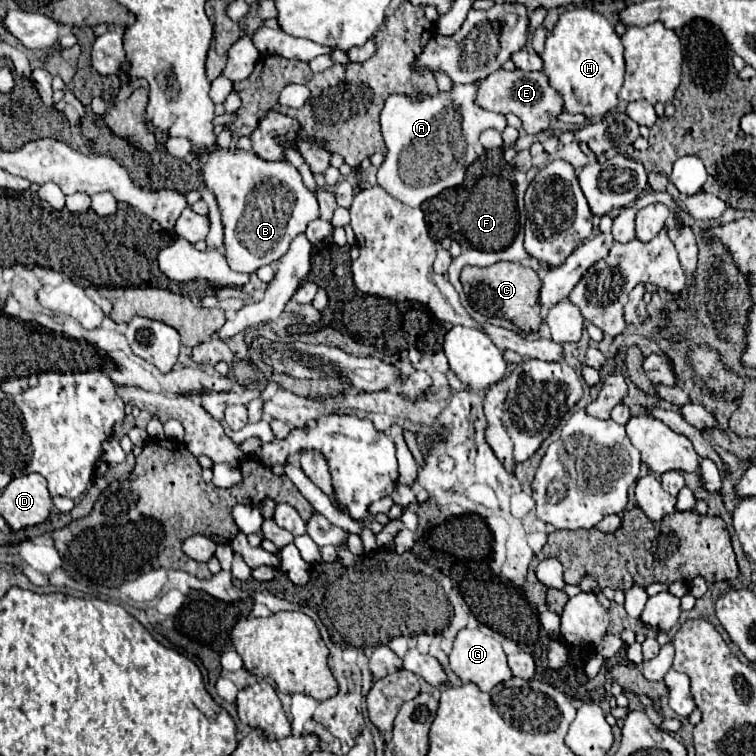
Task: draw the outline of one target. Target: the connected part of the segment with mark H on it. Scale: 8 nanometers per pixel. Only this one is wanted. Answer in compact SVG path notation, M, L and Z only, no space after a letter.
M585 6L565 10L559 16L551 34L547 36L545 52L541 54L541 58L545 62L545 74L549 78L549 84L557 92L561 92L567 112L583 112L587 118L601 118L607 112L617 108L617 102L619 102L617 94L623 86L623 76L625 76L623 46L621 46L621 40L615 32L613 24L607 22L599 12L595 12L591 8L585 8Z

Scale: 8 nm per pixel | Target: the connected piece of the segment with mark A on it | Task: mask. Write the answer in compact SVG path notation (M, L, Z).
M477 82L453 84L449 92L437 92L435 96L389 96L381 112L381 134L387 154L377 172L379 186L411 208L419 208L425 200L439 196L443 190L459 186L465 180L467 168L477 158L473 146L477 144L479 134L485 128L503 132L507 126L503 114L485 112L475 98Z

